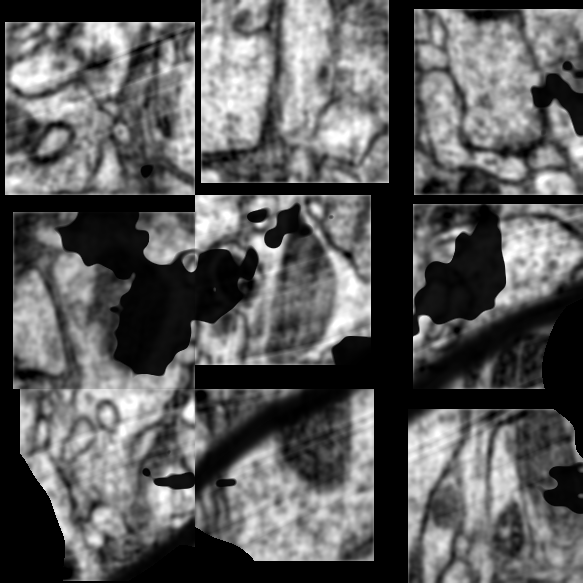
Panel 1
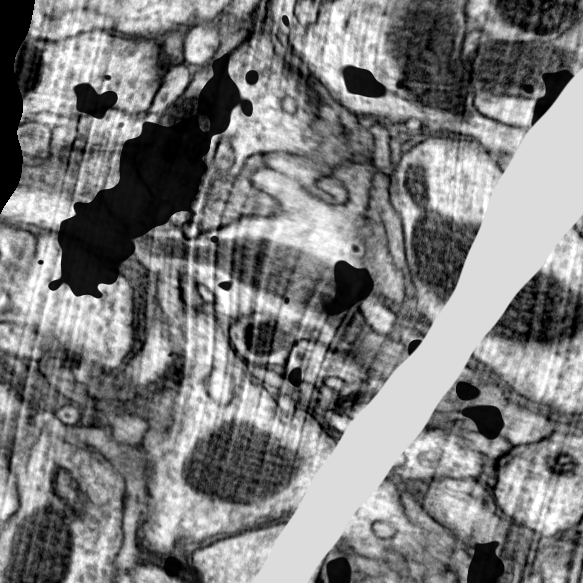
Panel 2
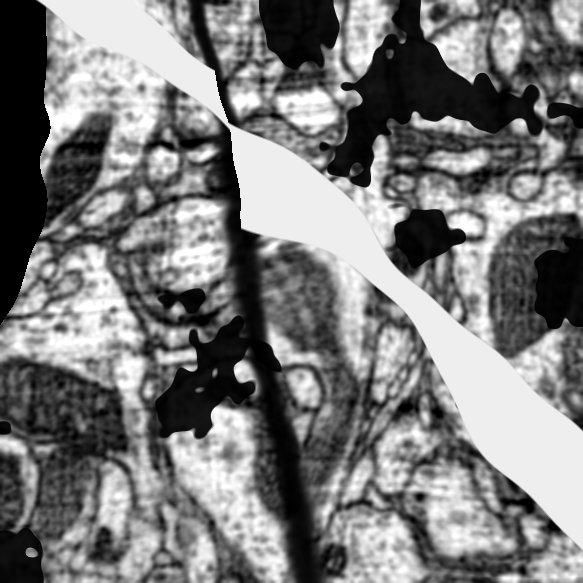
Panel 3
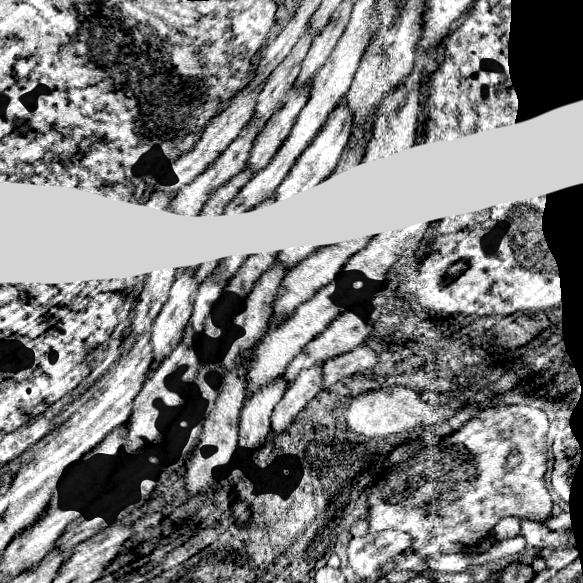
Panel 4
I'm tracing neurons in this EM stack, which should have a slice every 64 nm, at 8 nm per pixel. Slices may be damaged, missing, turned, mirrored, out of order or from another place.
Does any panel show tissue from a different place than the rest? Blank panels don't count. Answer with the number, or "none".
4

